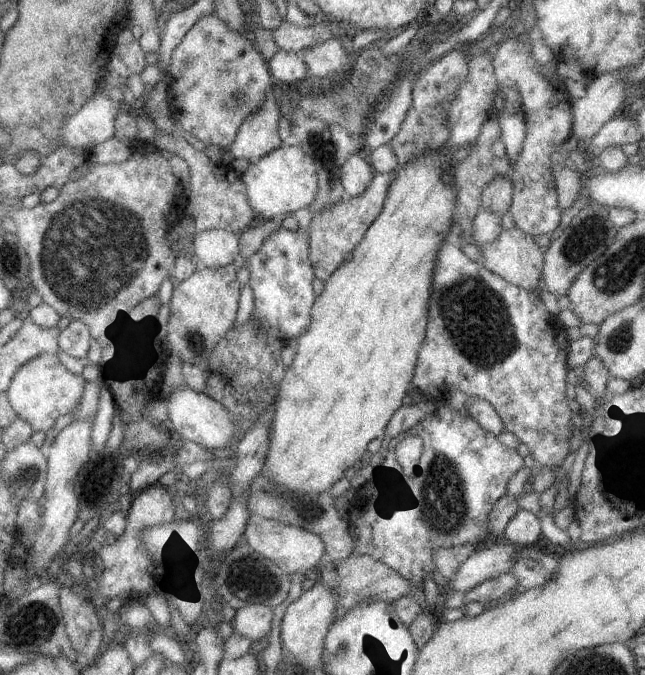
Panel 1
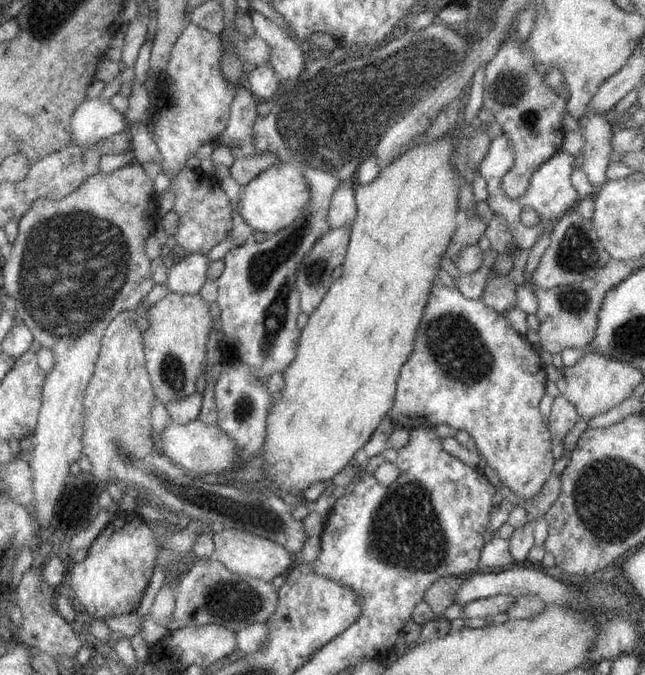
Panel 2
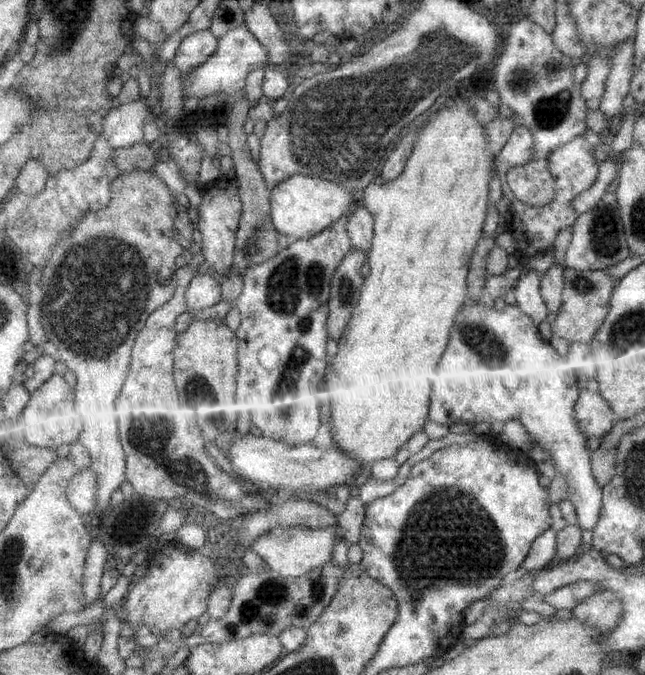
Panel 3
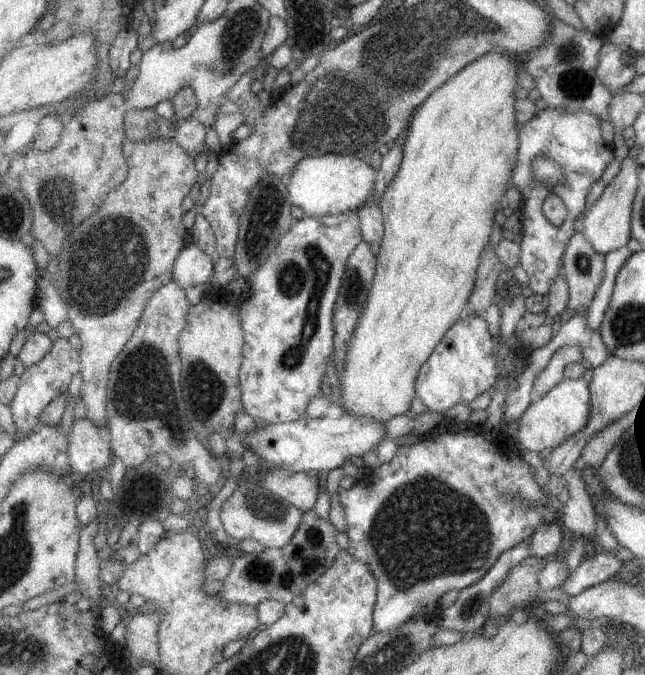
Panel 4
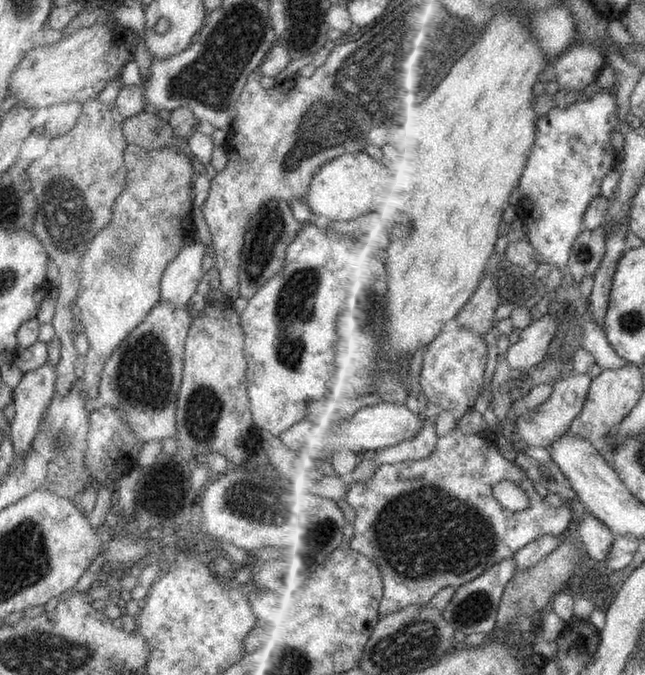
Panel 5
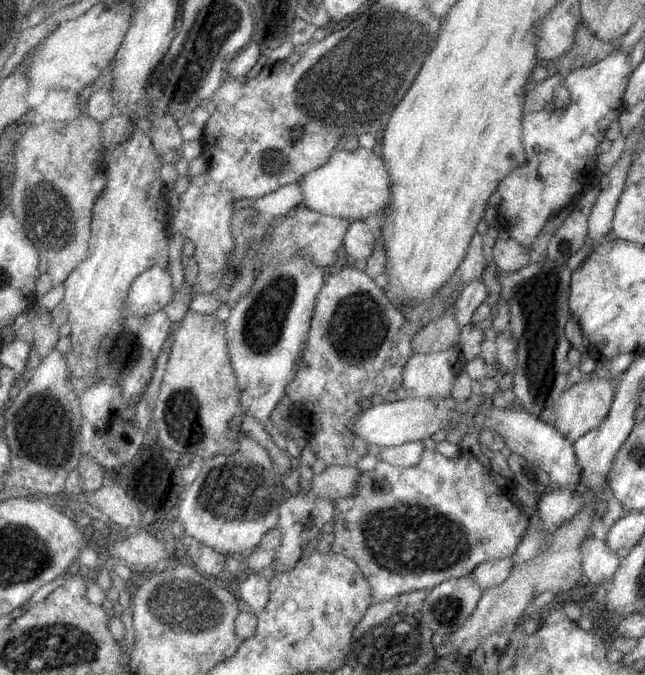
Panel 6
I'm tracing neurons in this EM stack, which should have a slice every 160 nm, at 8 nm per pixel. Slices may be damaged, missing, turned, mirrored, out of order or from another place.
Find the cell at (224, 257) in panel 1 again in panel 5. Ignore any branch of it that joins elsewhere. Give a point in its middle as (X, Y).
(183, 273)

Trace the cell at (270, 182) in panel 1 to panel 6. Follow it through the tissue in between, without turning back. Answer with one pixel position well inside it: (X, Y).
(354, 185)

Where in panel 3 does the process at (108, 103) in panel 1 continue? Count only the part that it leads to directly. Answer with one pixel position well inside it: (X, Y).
(123, 125)

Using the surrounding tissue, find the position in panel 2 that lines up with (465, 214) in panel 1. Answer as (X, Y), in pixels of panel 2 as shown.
(442, 237)

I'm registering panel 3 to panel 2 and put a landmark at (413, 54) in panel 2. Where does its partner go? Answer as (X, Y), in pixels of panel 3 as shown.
(420, 53)

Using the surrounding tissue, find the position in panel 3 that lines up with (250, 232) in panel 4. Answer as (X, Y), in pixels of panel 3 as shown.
(245, 259)

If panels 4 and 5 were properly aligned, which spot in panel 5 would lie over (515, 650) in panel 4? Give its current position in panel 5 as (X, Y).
(516, 647)

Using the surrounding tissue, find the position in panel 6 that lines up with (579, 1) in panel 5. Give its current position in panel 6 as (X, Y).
(552, 0)

